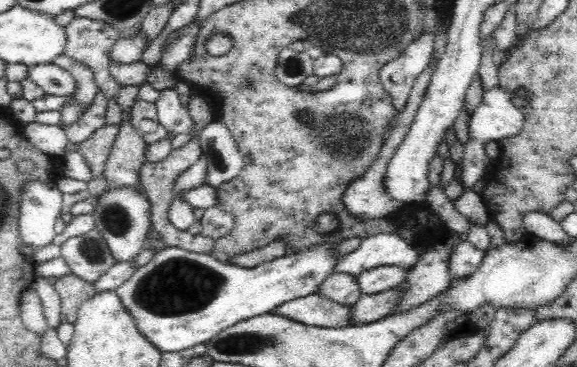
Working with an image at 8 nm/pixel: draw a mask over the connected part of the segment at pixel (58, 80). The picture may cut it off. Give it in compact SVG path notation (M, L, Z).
M56 64L30 66L28 74L45 94L70 97L77 91L74 77Z

